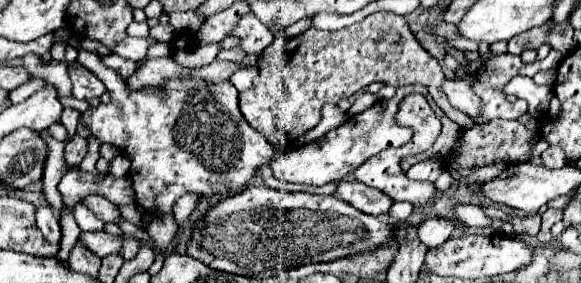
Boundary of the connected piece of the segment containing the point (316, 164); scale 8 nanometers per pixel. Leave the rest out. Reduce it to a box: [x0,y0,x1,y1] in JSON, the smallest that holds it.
[271,86,433,186]

